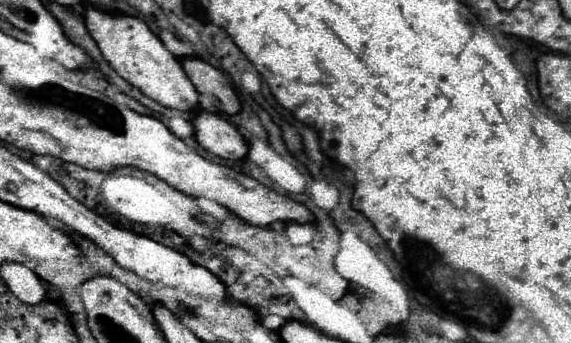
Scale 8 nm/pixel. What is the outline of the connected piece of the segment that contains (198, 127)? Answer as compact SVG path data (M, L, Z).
M199 111L193 121L193 137L195 141L209 153L223 157L223 159L233 159L239 161L247 153L247 143L239 135L237 127L229 123L223 115L219 113L209 113L209 111Z

